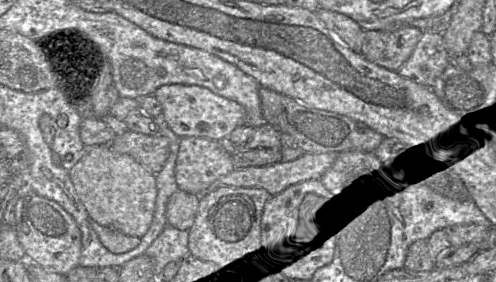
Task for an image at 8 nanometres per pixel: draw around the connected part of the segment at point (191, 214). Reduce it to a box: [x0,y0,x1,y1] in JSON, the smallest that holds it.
[166,191,200,231]

